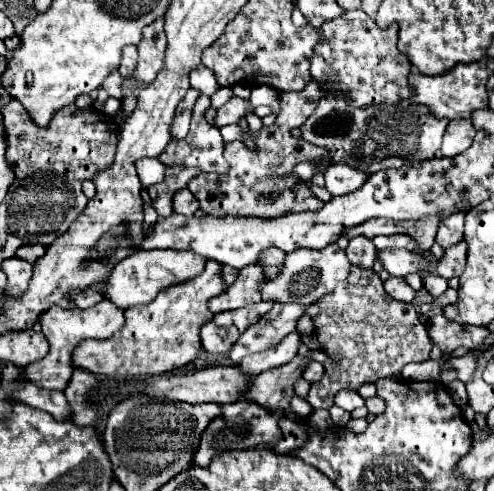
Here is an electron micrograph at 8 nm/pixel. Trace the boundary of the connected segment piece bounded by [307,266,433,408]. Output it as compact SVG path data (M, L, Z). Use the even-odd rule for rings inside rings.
M351 268L351 276L347 284L339 284L335 292L319 298L319 316L313 318L315 322L315 336L323 340L325 352L333 358L331 362L325 364L325 376L323 380L311 384L307 402L313 408L327 408L327 396L331 392L331 382L333 386L341 386L343 390L359 390L363 384L373 384L381 376L391 376L395 372L401 372L401 368L409 362L425 362L429 360L431 354L431 340L425 336L425 340L415 338L415 322L419 322L419 314L415 312L413 304L409 302L399 302L391 296L387 296L383 288L383 280L371 270L371 268Z

